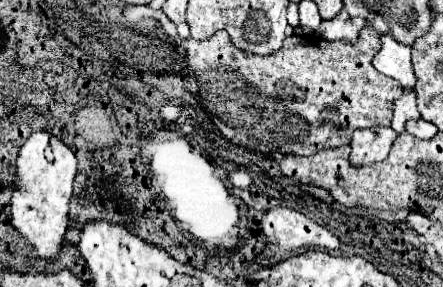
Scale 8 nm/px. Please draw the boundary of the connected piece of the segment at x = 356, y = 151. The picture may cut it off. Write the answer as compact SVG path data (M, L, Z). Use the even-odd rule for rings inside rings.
M390 126L374 128L374 130L370 130L370 128L356 130L350 142L351 164L362 166L362 164L382 162L388 156L396 136L398 134Z

